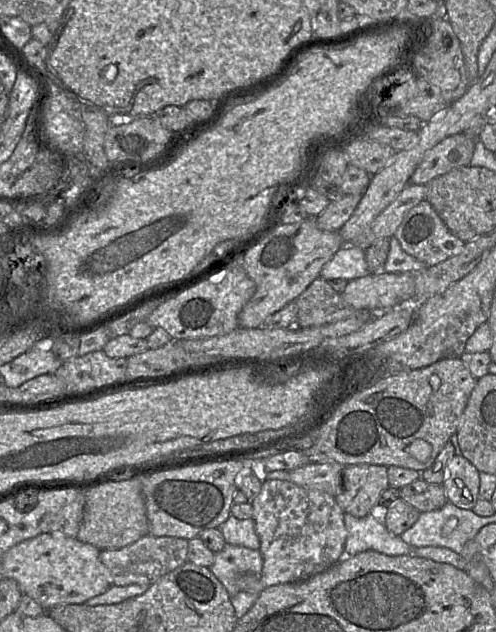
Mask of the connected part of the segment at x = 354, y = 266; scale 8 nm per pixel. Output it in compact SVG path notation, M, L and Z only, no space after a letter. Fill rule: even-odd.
M344 245L321 269L320 276L327 280L350 281L370 273L365 249L356 245Z

